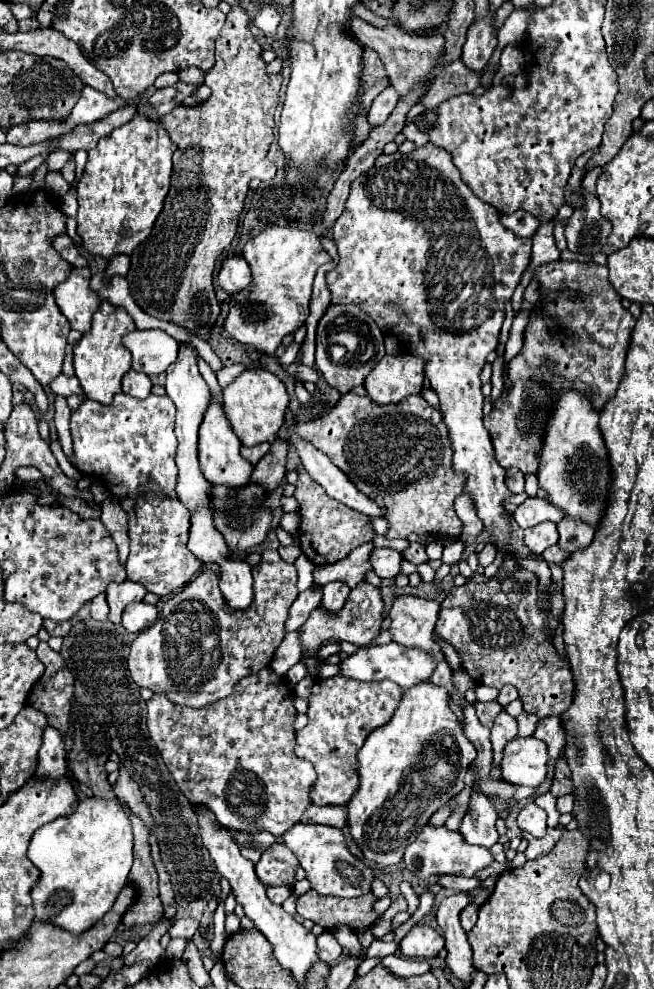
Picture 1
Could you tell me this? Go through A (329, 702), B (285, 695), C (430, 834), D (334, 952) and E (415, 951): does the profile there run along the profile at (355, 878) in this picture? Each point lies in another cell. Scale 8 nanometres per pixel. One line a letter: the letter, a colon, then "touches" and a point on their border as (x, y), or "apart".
A: apart
B: touches (288, 829)
C: apart
D: apart
E: apart

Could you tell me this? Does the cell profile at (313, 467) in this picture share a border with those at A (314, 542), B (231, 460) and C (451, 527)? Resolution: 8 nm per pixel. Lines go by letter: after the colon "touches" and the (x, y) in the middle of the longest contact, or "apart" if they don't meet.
A: touches (330, 496)
B: apart
C: touches (340, 469)

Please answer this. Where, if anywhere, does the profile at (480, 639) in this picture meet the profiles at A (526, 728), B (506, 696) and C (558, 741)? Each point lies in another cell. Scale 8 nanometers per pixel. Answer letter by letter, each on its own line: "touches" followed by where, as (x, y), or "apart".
A: touches (532, 713)
B: touches (510, 685)
C: touches (548, 716)

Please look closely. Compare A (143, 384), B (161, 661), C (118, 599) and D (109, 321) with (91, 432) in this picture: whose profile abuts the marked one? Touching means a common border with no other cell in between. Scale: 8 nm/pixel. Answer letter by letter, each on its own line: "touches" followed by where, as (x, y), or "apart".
A: touches (135, 397)
B: touches (196, 576)
C: touches (138, 583)
D: touches (103, 403)

